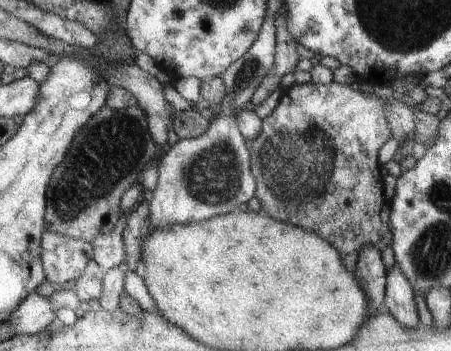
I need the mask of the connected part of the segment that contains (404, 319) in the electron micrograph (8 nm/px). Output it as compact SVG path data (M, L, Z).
M395 264L389 272L389 285L386 286L386 306L394 318L406 328L419 326L416 302L412 283L404 271Z

